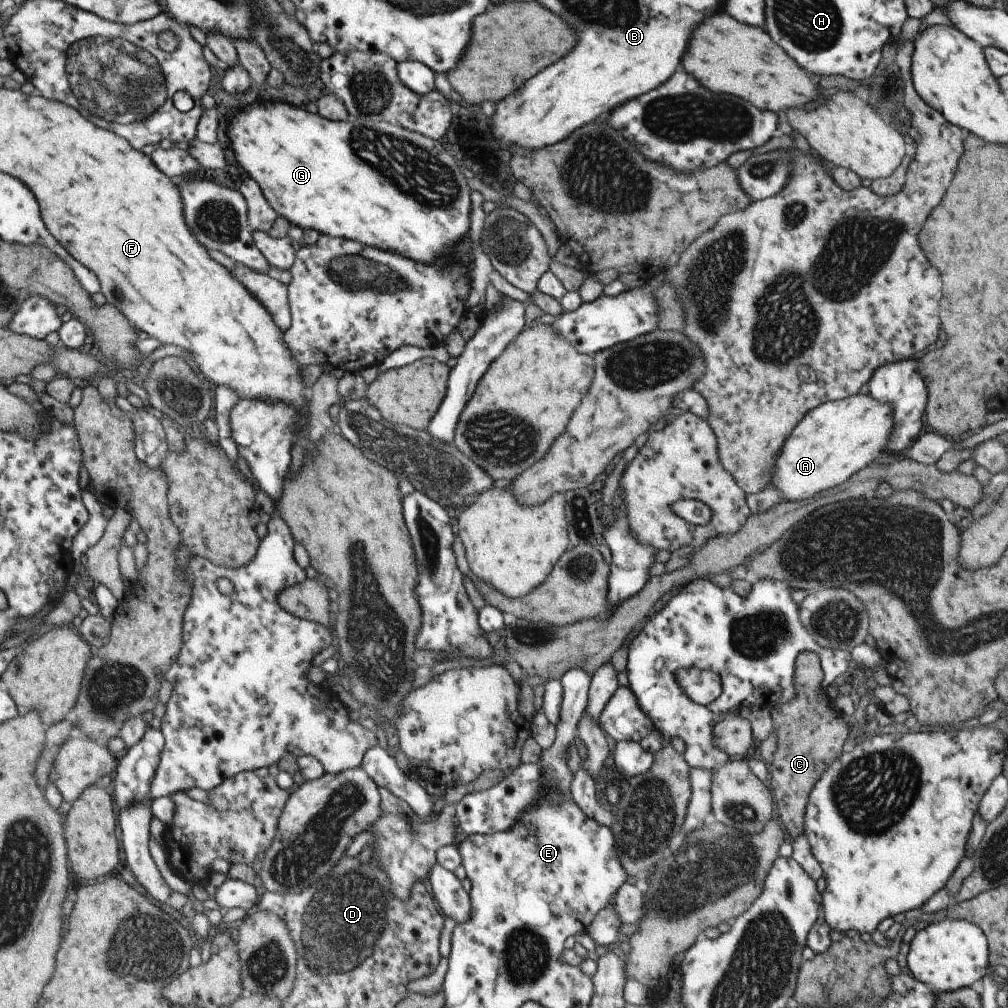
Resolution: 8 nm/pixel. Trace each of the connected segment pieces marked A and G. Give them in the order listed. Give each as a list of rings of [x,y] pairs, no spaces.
[[[870,394],[850,395],[837,401],[828,401],[810,411],[791,432],[776,459],[772,485],[786,501],[801,501],[819,492],[840,486],[859,470],[876,461],[885,450],[893,431],[894,405],[873,398]]]
[[[266,101],[265,103],[250,103],[242,107],[229,120],[227,136],[231,142],[235,159],[249,176],[260,185],[270,206],[280,217],[287,219],[290,226],[298,226],[306,230],[310,228],[310,230],[317,230],[325,235],[355,240],[371,247],[390,248],[394,252],[402,252],[402,256],[408,256],[416,262],[426,262],[426,264],[444,256],[444,250],[454,246],[470,230],[470,188],[466,184],[467,178],[464,178],[462,171],[458,170],[454,157],[450,156],[443,142],[429,139],[422,133],[409,131],[404,127],[386,121],[374,121],[372,118],[365,117],[356,117],[354,122],[350,122],[350,120],[334,122],[334,120],[326,120],[320,114],[314,114],[286,101]]]

